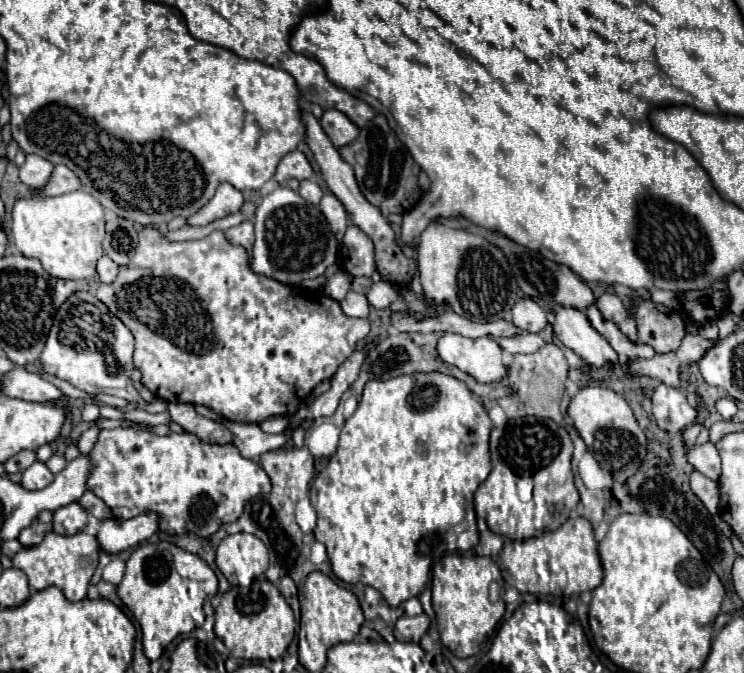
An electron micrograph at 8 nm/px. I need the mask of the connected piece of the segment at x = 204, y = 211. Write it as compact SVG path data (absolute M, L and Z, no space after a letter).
M220 183L216 189L216 195L200 209L196 215L188 217L188 225L192 227L204 227L216 219L222 219L230 213L240 211L244 199L238 189L234 189L230 183Z

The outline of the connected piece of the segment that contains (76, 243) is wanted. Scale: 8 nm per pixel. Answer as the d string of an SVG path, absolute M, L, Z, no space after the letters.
M72 191L60 197L18 199L12 209L12 239L26 257L40 259L42 267L60 279L92 279L96 261L102 257L104 207L84 191Z

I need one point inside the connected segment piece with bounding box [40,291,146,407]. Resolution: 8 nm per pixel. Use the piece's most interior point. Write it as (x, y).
(87, 346)

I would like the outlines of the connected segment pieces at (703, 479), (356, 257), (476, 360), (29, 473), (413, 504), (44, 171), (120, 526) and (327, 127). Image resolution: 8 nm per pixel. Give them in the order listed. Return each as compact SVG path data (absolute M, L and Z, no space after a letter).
M692 471L690 473L690 487L698 495L698 499L706 505L706 509L712 515L718 515L718 503L720 503L718 483L708 479L706 475L700 475L700 471Z
M348 225L346 235L340 245L340 267L350 275L370 277L376 271L374 243L356 225Z
M444 333L438 341L438 353L442 361L456 365L480 383L502 381L508 375L508 367L502 361L504 351L492 337L468 339L456 333Z
M34 461L22 475L22 487L26 489L44 489L50 481L54 479L54 475L50 473L50 469L40 463L40 461Z
M412 373L412 375L400 375L388 381L372 381L364 387L364 397L358 403L358 409L350 419L346 419L342 433L340 433L340 445L336 455L328 461L324 471L318 473L316 481L310 485L310 501L318 513L318 525L314 529L314 535L320 543L328 549L328 559L332 563L334 575L344 583L364 583L374 587L382 593L384 601L390 607L398 607L400 603L408 601L410 597L418 597L428 579L432 569L432 553L438 543L446 543L449 551L467 551L478 545L478 529L476 529L476 513L474 510L474 491L478 485L488 477L492 469L490 451L488 451L488 437L492 429L492 422L484 405L474 399L474 395L468 391L466 383L458 381L452 375L444 373Z
M26 155L26 163L20 167L20 181L32 189L46 185L54 165L38 155Z
M144 513L128 521L102 519L100 529L96 533L96 541L102 551L106 551L108 555L116 555L150 539L156 529L158 517L154 513Z
M326 109L320 117L320 125L336 147L348 145L358 135L358 127L344 113L336 109Z

